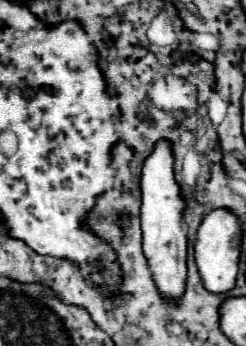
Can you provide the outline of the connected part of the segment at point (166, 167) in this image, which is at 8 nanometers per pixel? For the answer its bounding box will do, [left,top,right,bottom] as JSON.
[141,140,187,302]

